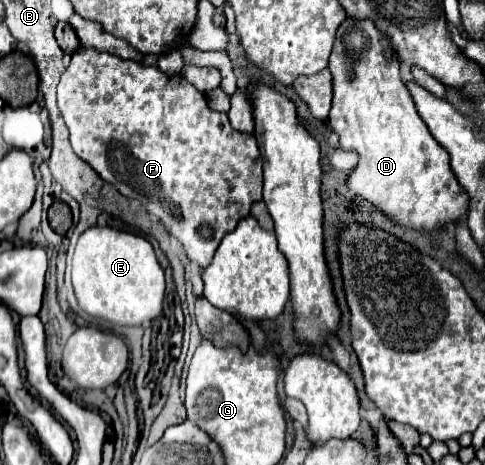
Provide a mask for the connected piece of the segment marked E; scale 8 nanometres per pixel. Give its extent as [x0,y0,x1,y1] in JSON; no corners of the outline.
[72,226,166,326]

